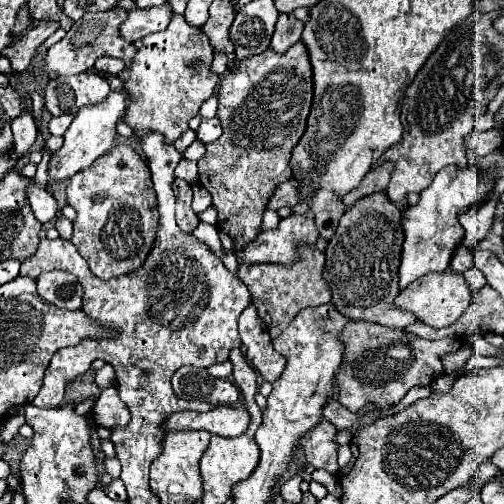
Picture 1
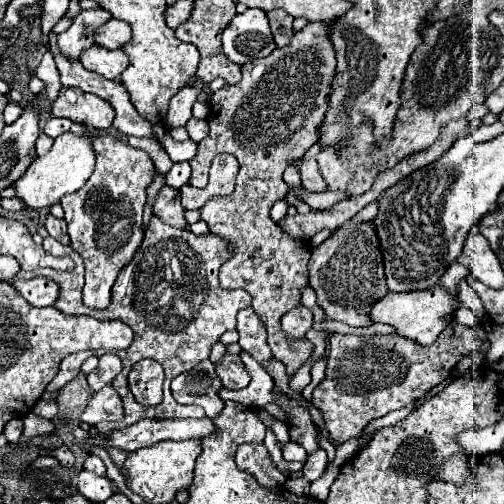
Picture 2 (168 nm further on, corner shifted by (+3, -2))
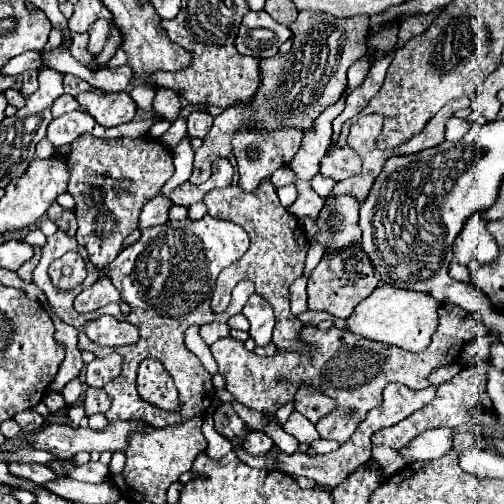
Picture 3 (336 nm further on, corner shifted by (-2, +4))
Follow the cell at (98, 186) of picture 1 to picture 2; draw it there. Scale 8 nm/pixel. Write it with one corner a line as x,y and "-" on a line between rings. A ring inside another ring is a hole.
93,136
91,146
95,152
95,170
83,188
63,196
61,206
69,224
71,248
83,256
87,268
81,300
89,308
105,310
111,302
111,286
115,284
117,274
131,260
135,248
139,248
143,240
141,218
155,166
145,152
125,144
117,136

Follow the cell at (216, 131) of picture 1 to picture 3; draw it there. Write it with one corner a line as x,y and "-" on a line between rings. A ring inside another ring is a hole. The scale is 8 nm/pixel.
192,112
188,116
188,134
196,138
204,138
212,128
212,116
208,112

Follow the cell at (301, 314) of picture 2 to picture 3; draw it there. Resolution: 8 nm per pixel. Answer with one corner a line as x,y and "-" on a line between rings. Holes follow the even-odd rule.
300,276
290,286
290,304
292,314
302,314
308,310
308,292
306,292
306,278

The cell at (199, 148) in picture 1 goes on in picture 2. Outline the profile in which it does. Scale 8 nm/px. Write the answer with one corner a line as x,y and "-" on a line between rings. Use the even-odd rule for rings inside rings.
161,124
153,125
153,132
173,162
189,162
197,154
197,142
185,140
177,144

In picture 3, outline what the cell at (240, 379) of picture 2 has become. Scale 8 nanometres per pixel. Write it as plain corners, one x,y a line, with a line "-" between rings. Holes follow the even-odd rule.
442,304
440,306
440,326
434,332
430,346
424,352
418,352
418,354
416,352
408,352
408,350
400,350
398,346
384,346
382,342
368,342
368,338
356,338
356,334
348,334
348,330
340,330
336,326
332,326
330,330
324,330
324,332
314,328
314,326
302,328
302,340
312,344
312,354
300,354
300,352
294,352
294,350
278,350
272,358
266,358
266,356
258,356
254,352
248,352
244,348
244,344
234,340
232,336
214,342
210,346
210,350
212,350
212,356
214,356
216,364
218,364
220,374
226,380
226,390
232,392
236,396
236,400
242,402
248,408
254,408
254,410
260,410
260,412
276,412
282,404
294,400
294,394
296,394
298,386
304,380
306,380
306,384
312,384
320,392
324,392
330,398
334,398
336,400
336,410
332,414
320,418
316,428
318,428
322,438
336,440
338,444
344,444
344,442
348,442
348,438
352,438
352,434
356,432
356,426
366,418
368,410
380,406
382,390
386,388
386,384
402,382
402,384
410,386
412,390
422,390
422,388
430,386
428,376
434,370
454,364
460,358
460,354
462,354
466,344
470,344
472,340
476,340
480,336
486,336
489,332
481,321
474,320
464,308
452,306
452,304

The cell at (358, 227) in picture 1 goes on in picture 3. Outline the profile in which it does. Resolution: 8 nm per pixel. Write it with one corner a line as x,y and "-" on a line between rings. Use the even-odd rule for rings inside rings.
354,242
352,246
346,246
342,250
326,252
320,260
320,264
314,268
314,272
308,278
308,308
310,310
324,310
330,312
336,318
348,318
352,310
376,290
380,278
374,272
374,266
364,254
362,242

